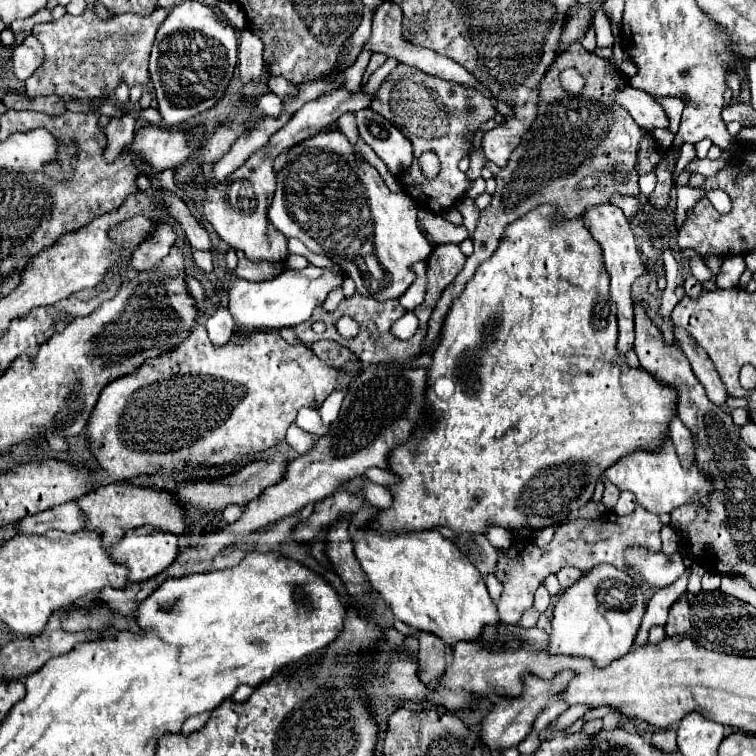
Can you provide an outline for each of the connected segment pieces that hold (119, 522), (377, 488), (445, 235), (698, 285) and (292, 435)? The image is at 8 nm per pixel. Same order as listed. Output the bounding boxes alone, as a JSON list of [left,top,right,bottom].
[[75,485,185,549],[367,481,393,509],[417,209,469,245],[683,277,705,299],[285,425,313,455]]

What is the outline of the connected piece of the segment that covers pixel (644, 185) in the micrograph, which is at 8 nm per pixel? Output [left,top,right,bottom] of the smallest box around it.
[639,169,657,197]

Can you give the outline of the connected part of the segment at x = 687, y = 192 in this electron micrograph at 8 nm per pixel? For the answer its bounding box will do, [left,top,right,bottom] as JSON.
[675,185,705,225]

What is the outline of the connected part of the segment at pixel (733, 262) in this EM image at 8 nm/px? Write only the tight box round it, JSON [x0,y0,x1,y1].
[715,257,745,289]

